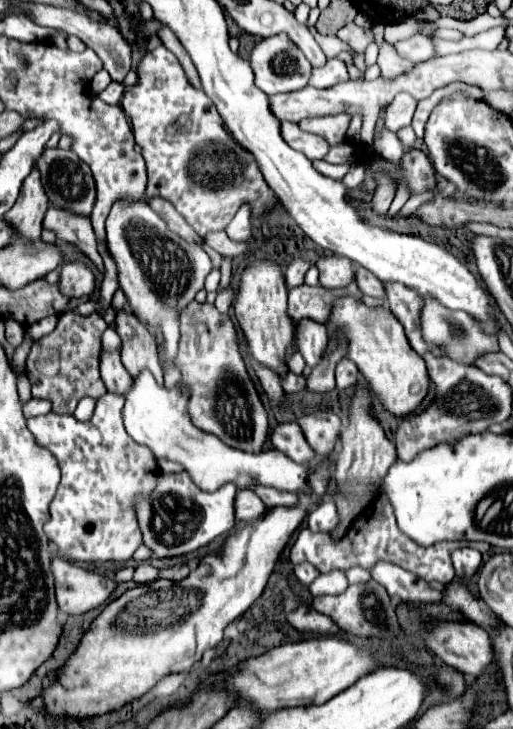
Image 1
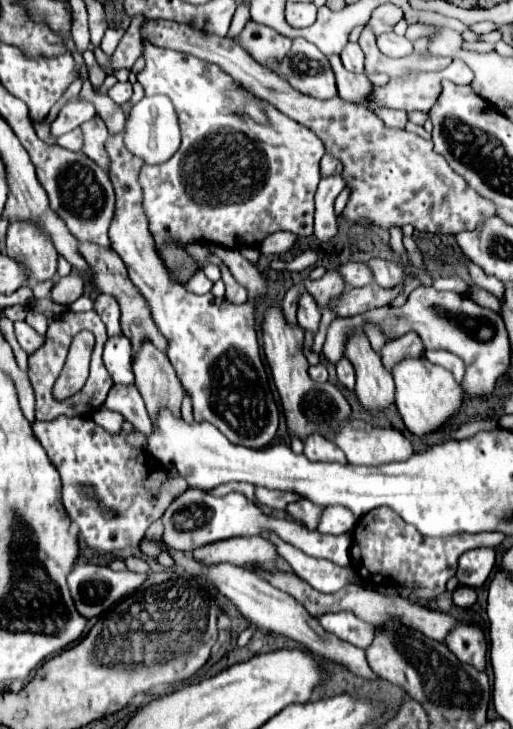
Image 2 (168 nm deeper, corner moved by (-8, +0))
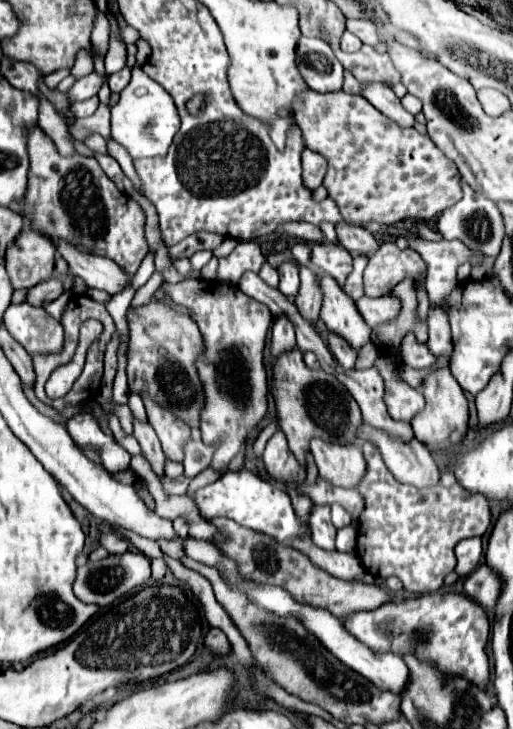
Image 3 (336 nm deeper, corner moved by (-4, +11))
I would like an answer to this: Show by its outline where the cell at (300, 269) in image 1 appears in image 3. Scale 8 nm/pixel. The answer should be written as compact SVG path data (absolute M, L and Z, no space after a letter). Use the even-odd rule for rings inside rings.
M276 314L274 326L272 326L272 354L278 356L284 350L290 350L296 346L294 326L286 318L286 314Z

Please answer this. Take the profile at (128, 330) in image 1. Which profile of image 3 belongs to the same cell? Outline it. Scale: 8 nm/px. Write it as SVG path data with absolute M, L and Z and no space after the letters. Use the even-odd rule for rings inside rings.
M142 392L142 400L146 406L148 422L156 430L166 458L182 462L182 444L190 438L190 428L186 426L184 420L178 420L178 416L174 416L174 412L158 406L156 400L152 400L148 396L148 392Z

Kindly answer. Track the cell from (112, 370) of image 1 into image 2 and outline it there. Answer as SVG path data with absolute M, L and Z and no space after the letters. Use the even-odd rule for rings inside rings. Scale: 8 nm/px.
M114 385L106 397L104 407L122 413L126 421L144 437L152 435L152 421L146 413L144 399L134 385Z

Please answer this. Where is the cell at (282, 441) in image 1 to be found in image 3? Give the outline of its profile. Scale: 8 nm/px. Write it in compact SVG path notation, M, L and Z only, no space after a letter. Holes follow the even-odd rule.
M314 438L310 452L322 478L344 488L356 488L366 472L362 450L354 444L338 444Z

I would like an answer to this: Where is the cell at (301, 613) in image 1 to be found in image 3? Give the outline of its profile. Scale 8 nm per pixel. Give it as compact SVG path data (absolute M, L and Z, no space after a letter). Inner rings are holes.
M424 594L402 604L388 604L370 612L354 612L344 620L346 630L376 652L414 652L420 660L434 660L444 674L460 674L482 690L490 678L486 642L490 622L480 604L464 594Z

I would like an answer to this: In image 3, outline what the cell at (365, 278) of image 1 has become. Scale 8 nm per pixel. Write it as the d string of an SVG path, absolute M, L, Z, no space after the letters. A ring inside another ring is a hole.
M316 244L312 246L310 268L330 274L340 286L352 272L352 256L338 244Z

